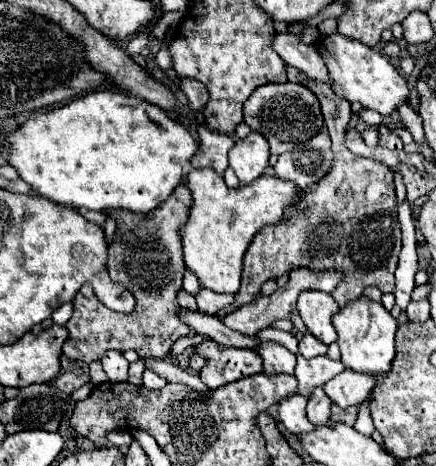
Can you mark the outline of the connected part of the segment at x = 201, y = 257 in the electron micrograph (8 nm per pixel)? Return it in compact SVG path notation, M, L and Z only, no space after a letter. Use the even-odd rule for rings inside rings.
M211 168L191 170L187 174L187 186L191 190L193 204L189 208L187 222L179 230L185 266L199 278L201 288L235 294L241 282L241 260L251 238L263 226L277 224L277 220L281 220L283 210L297 200L299 188L277 176L261 176L247 186L231 190L225 186L223 176L217 176Z

